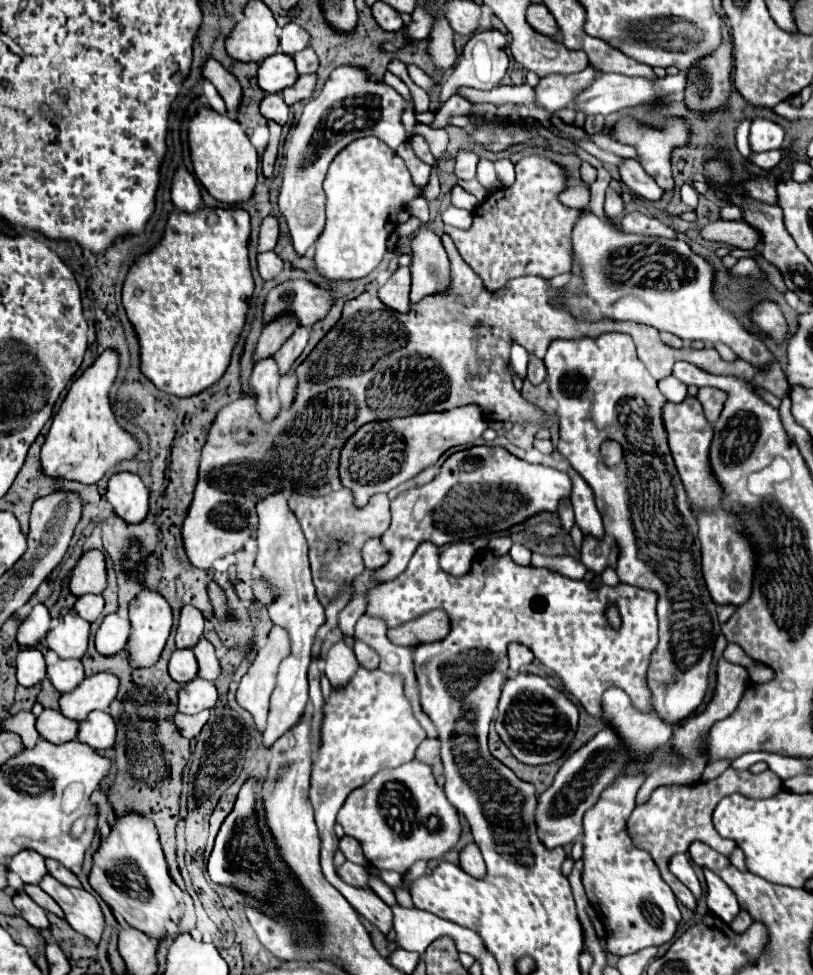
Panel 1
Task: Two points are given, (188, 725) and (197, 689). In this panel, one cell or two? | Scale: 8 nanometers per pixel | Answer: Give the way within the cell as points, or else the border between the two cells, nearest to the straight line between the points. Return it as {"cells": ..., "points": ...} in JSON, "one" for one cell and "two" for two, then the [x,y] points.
{"cells":"two","points":[[179,711],[183,712],[184,714],[194,715],[198,712],[201,712],[202,710],[212,710]]}

